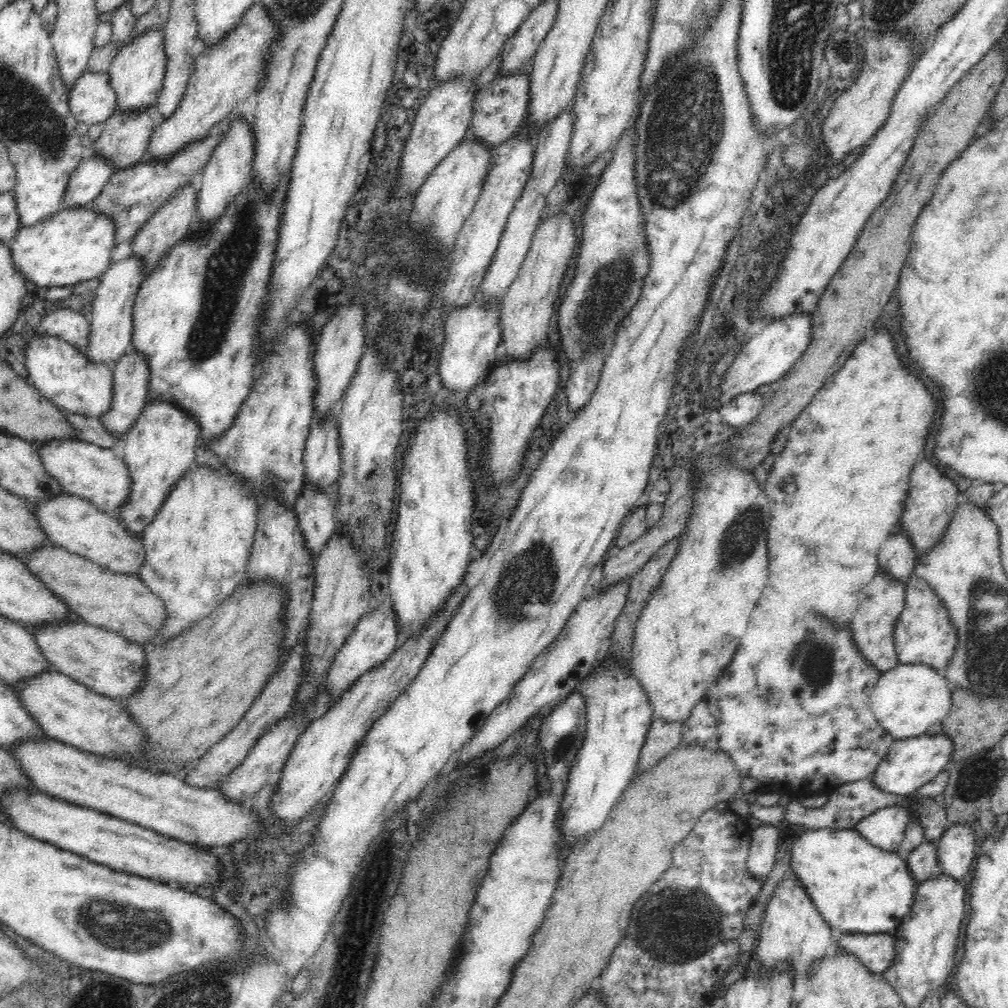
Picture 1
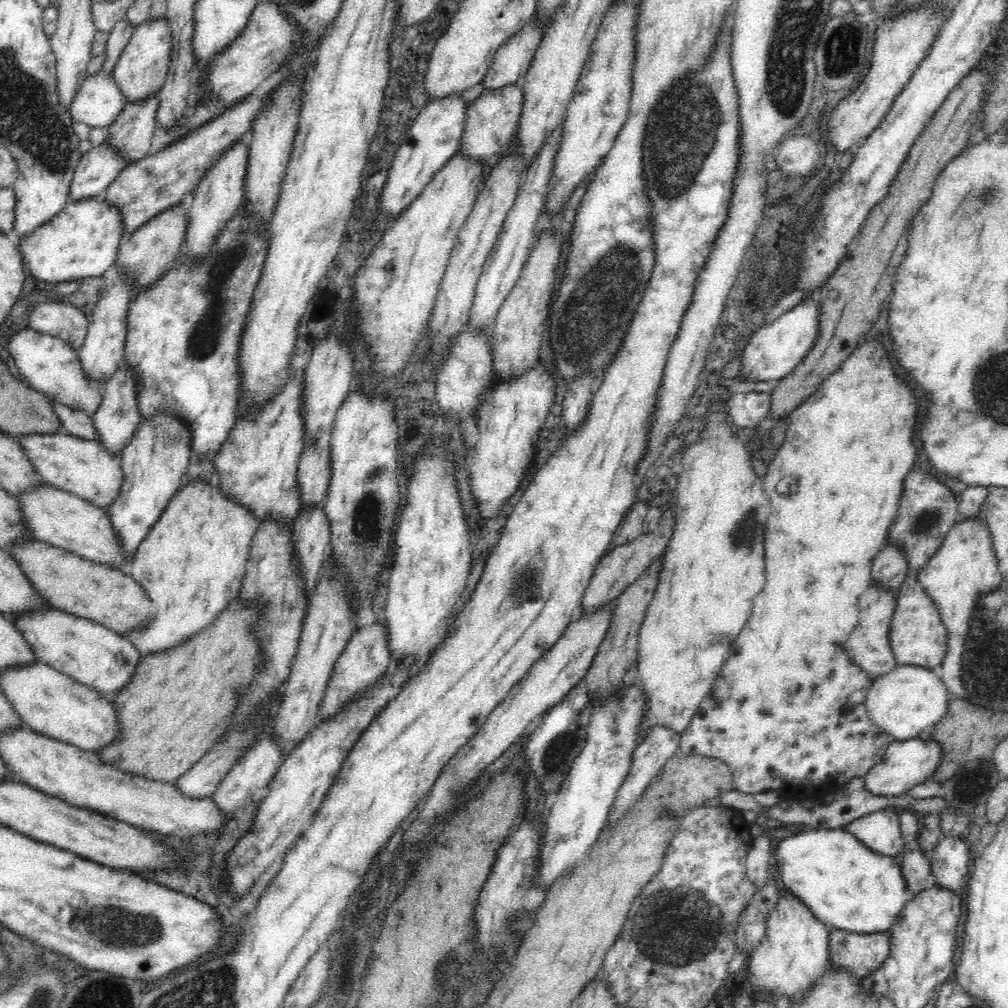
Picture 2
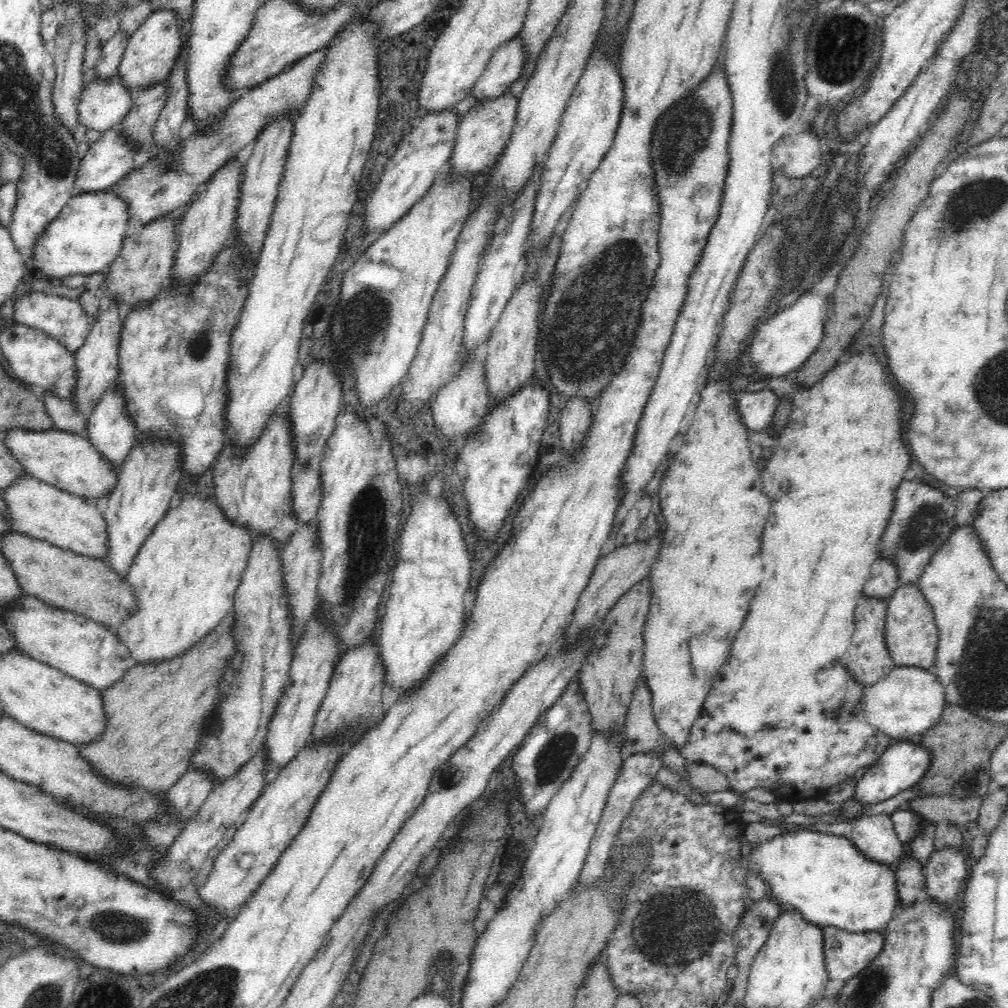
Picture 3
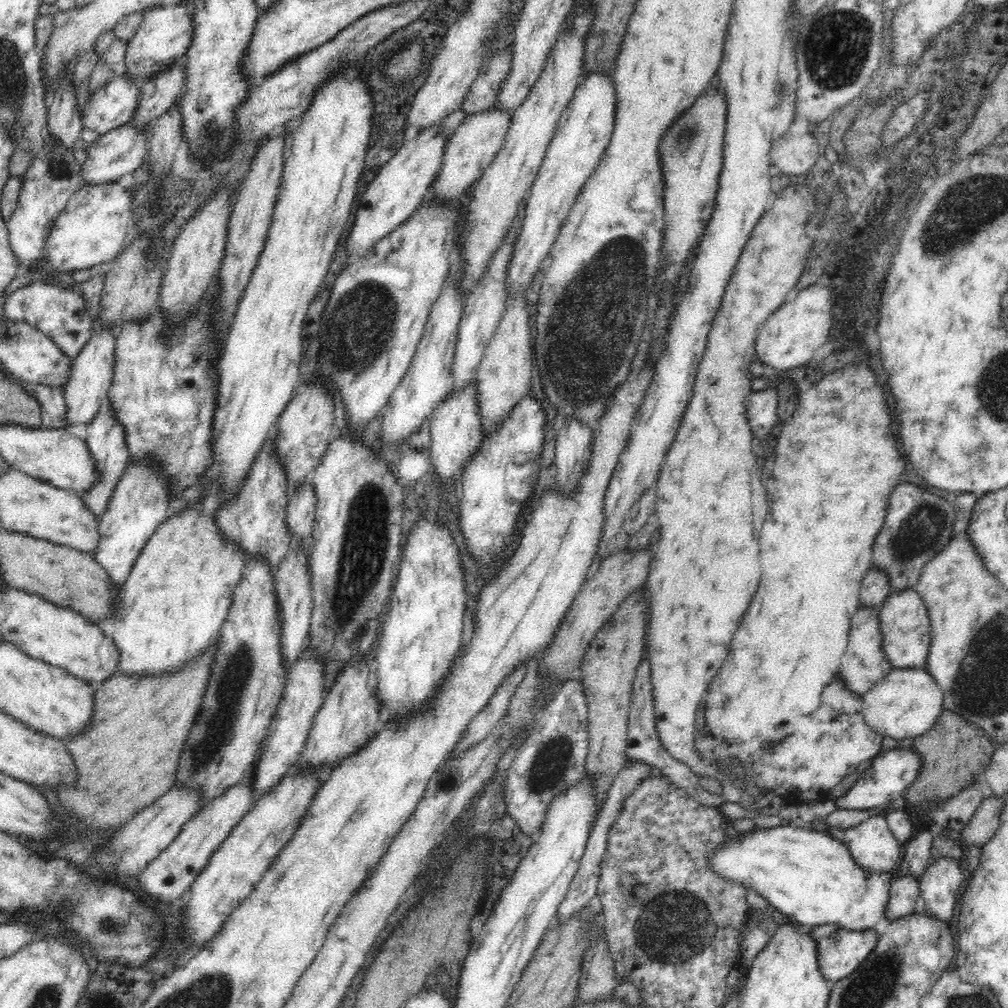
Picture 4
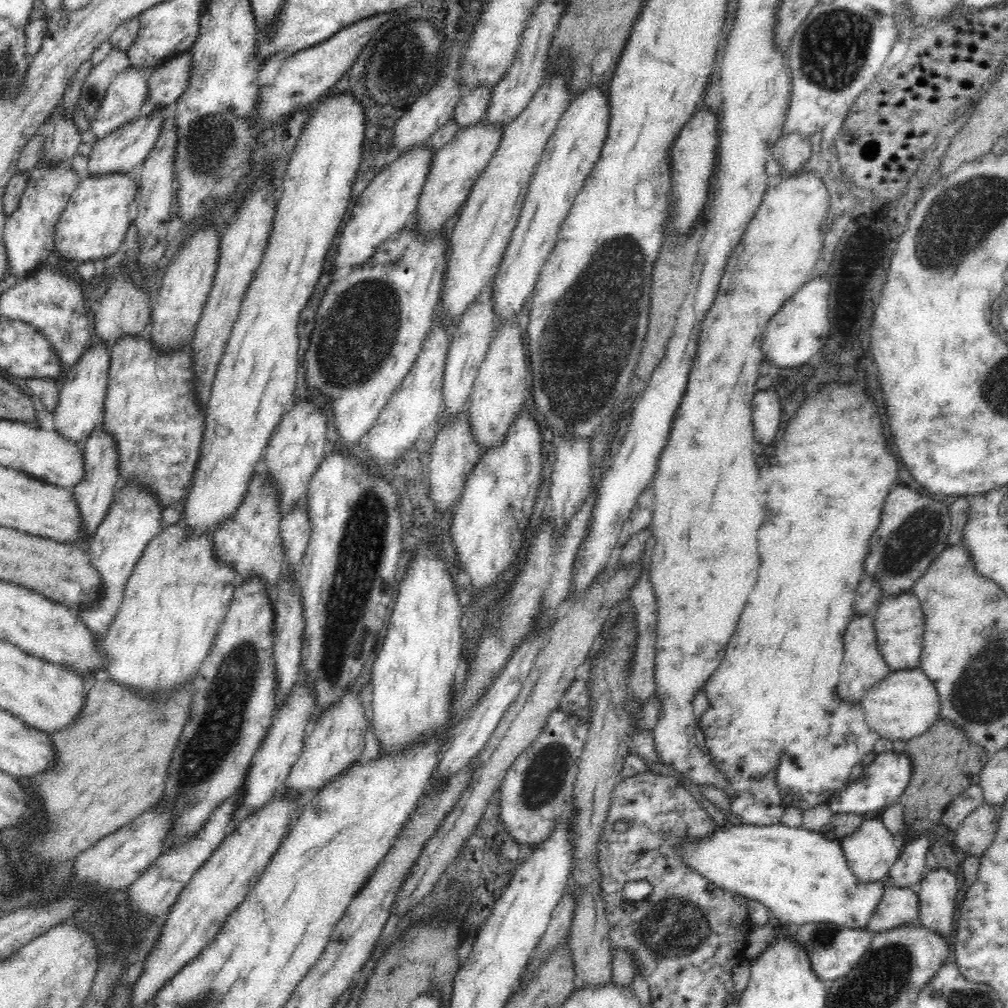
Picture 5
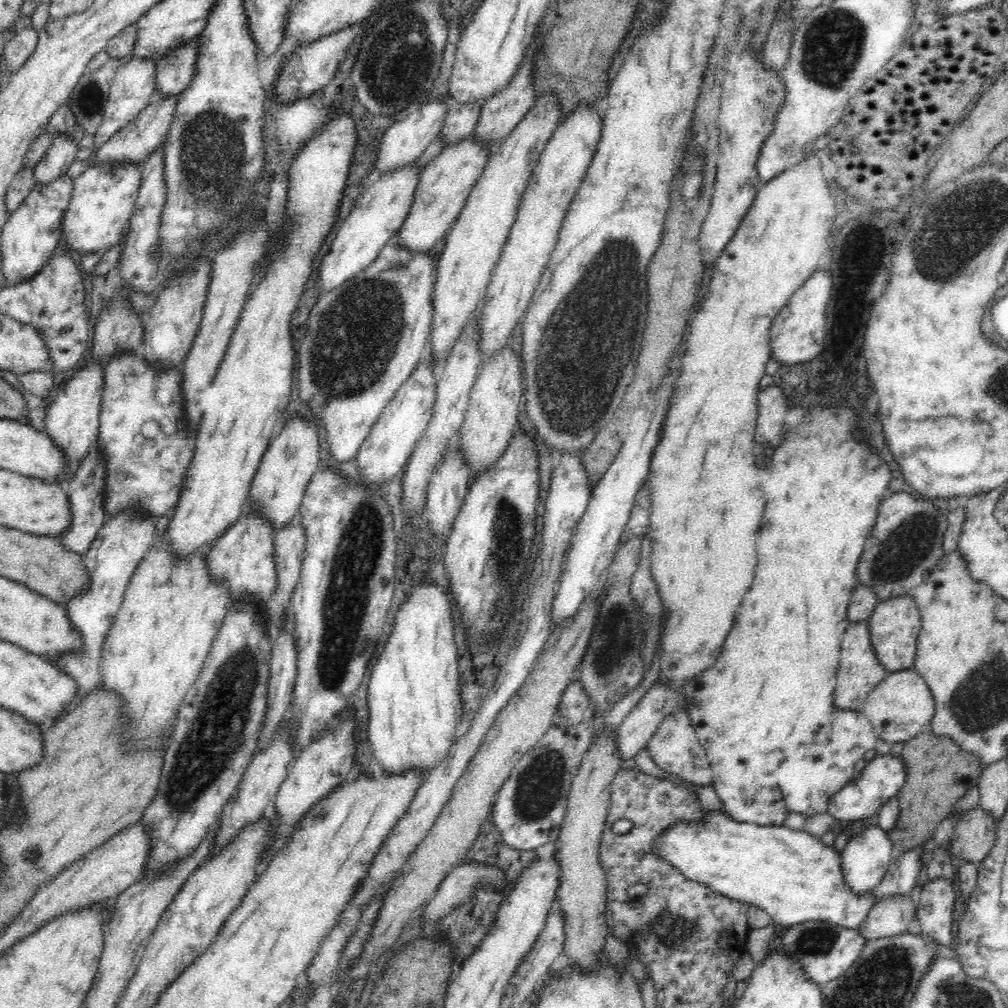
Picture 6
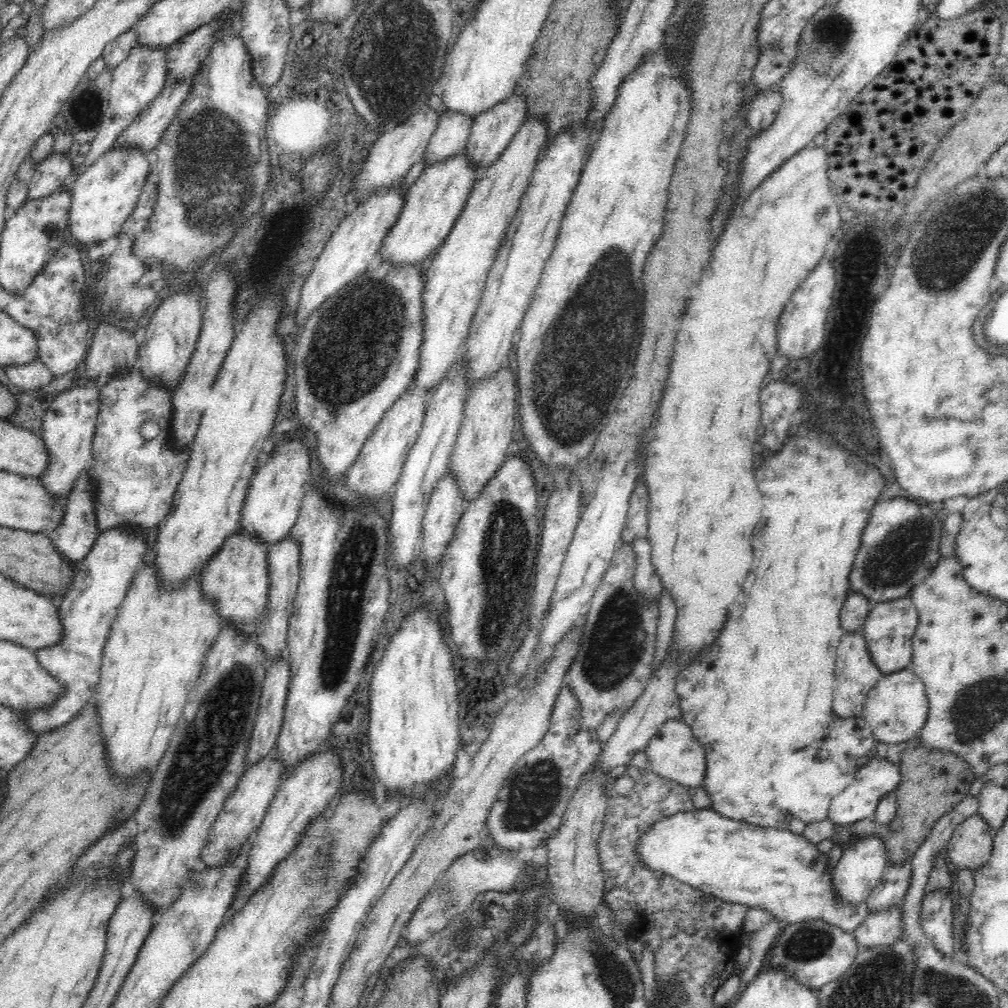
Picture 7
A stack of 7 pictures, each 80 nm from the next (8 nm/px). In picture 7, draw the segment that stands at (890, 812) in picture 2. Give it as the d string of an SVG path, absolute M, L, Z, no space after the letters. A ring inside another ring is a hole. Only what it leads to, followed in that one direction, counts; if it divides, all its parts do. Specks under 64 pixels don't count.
M867 836L854 841L846 847L830 874L830 886L832 886L834 897L842 903L848 903L855 908L856 905L866 903L868 895L880 882L883 871L886 868L886 853L882 839L874 836Z

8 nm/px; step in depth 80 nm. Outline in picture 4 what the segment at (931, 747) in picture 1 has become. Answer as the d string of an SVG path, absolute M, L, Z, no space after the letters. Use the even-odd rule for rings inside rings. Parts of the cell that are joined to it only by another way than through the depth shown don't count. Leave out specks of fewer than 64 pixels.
M894 748L878 753L870 767L860 773L859 779L844 794L832 799L836 809L868 810L901 801L905 790L914 782L920 768L918 753L909 748Z

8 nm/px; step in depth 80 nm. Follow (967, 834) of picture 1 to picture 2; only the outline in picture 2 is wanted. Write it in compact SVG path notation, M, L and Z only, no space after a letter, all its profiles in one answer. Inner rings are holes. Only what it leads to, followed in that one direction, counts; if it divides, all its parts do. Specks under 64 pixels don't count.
M952 836L940 839L924 857L930 863L930 871L934 875L934 887L956 894L964 890L970 875L968 861L973 859L966 840Z

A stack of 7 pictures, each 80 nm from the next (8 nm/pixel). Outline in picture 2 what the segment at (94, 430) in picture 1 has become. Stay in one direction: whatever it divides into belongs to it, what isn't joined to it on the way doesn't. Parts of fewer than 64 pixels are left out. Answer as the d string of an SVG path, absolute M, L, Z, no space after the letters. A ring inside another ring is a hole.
M55 400L50 401L50 405L54 409L54 415L58 417L61 432L70 433L85 440L97 440L92 417L87 412L70 408Z

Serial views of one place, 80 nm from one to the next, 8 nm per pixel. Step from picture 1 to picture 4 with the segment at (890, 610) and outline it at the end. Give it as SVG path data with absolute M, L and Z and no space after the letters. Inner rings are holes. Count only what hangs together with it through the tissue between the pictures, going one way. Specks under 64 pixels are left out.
M859 607L851 620L848 644L837 675L840 675L844 687L854 695L862 696L893 669L882 650L878 612L879 609L876 607Z

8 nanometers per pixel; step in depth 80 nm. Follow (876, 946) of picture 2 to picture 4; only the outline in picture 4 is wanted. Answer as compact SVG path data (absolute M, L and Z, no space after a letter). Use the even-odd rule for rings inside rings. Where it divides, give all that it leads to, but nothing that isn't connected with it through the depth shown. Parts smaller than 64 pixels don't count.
M822 924L805 928L807 934L815 939L818 969L822 977L832 983L848 976L870 955L878 941L878 936L873 929L852 931L839 928L834 924Z

